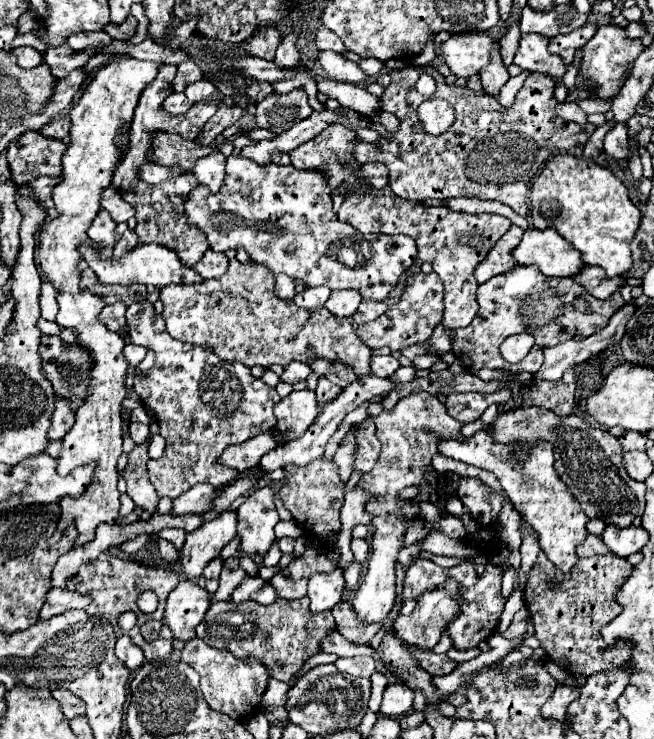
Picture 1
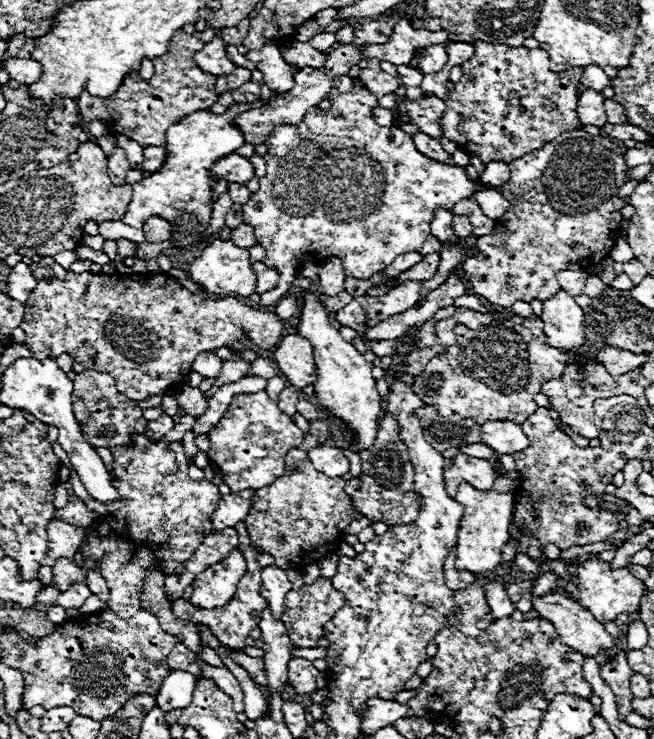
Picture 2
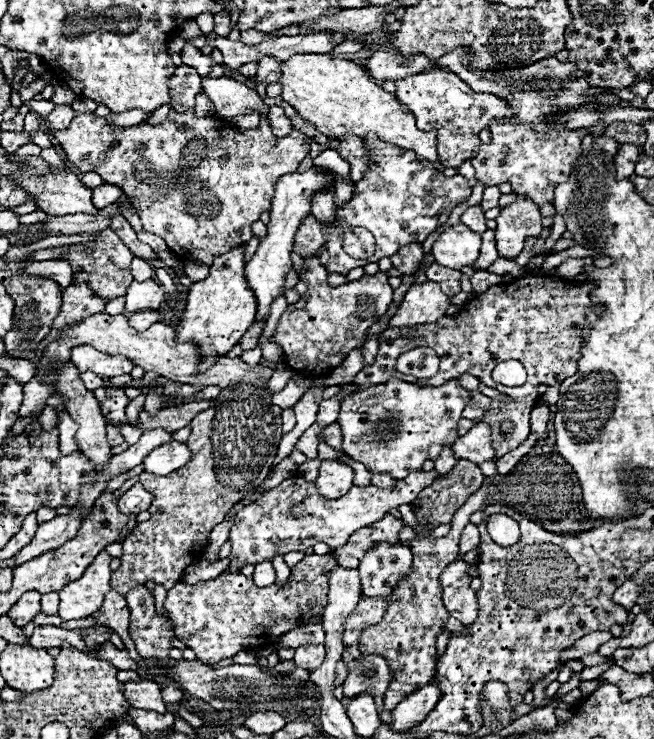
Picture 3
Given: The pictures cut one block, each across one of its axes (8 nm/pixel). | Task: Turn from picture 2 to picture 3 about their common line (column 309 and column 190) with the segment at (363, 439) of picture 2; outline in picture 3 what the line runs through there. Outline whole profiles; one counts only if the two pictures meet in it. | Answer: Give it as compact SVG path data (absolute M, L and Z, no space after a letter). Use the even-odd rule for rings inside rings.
M238 244L228 252L216 256L210 266L210 274L196 282L188 292L186 310L176 328L176 336L180 342L196 342L202 352L202 370L206 370L216 356L224 356L232 346L240 342L244 332L256 320L256 294L246 282L244 276L244 250L246 246Z

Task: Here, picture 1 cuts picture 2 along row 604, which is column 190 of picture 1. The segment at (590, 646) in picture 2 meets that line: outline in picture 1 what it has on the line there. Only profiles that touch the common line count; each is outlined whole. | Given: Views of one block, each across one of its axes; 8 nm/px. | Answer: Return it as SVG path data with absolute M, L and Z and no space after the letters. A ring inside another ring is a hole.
M222 512L212 522L204 522L198 530L186 536L182 546L182 572L188 580L196 582L208 562L220 556L222 548L236 536L236 514Z

